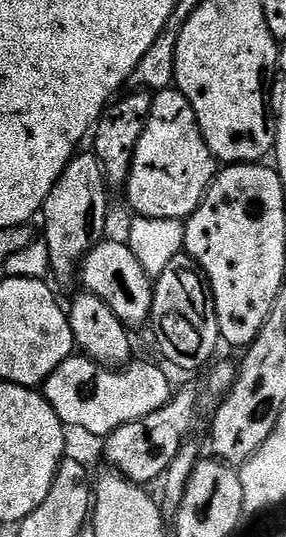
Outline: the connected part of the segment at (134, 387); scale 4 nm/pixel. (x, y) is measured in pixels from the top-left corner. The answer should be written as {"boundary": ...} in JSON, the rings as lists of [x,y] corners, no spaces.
{"boundary":[[[73,354],[42,385],[42,395],[69,429],[81,428],[92,436],[107,438],[118,426],[162,410],[174,395],[168,376],[156,364],[129,363],[119,370],[102,370],[83,354]]]}

